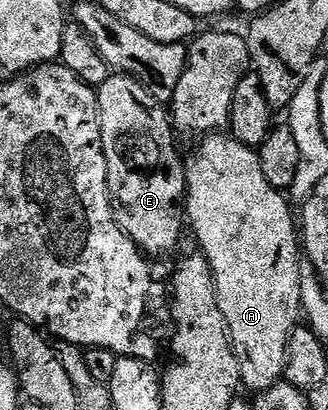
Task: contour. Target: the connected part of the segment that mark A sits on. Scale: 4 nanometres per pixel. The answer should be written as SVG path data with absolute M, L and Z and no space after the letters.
M211 133L201 140L202 143L194 151L190 164L184 167L184 215L188 220L188 227L194 230L198 238L200 254L208 261L208 265L214 274L214 288L220 305L220 313L224 313L224 321L228 325L230 340L234 346L234 352L240 365L242 374L242 387L245 390L261 393L270 387L276 386L286 374L286 354L288 353L288 341L294 328L299 326L302 315L302 298L300 297L300 265L303 256L300 254L300 227L296 222L296 215L290 212L291 200L283 192L268 185L268 177L264 177L264 165L260 165L260 157L257 150L240 141L236 141L226 133Z

